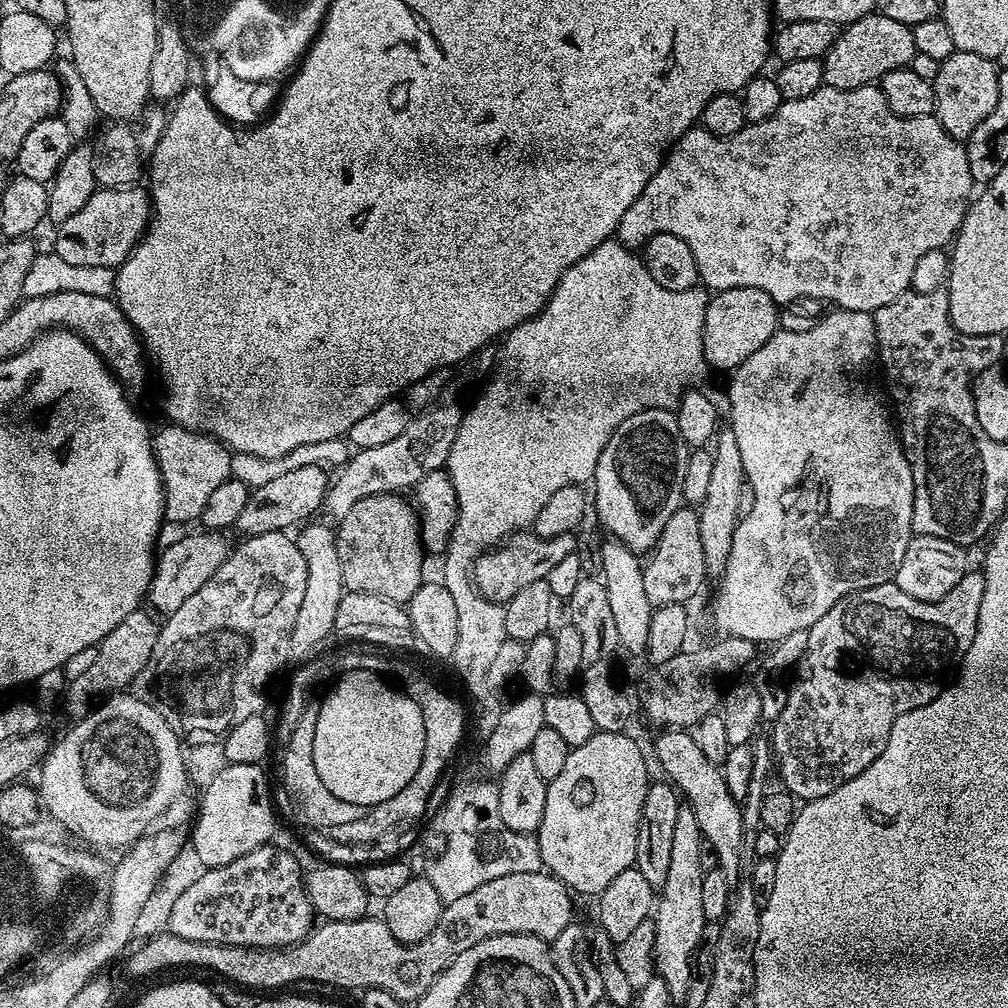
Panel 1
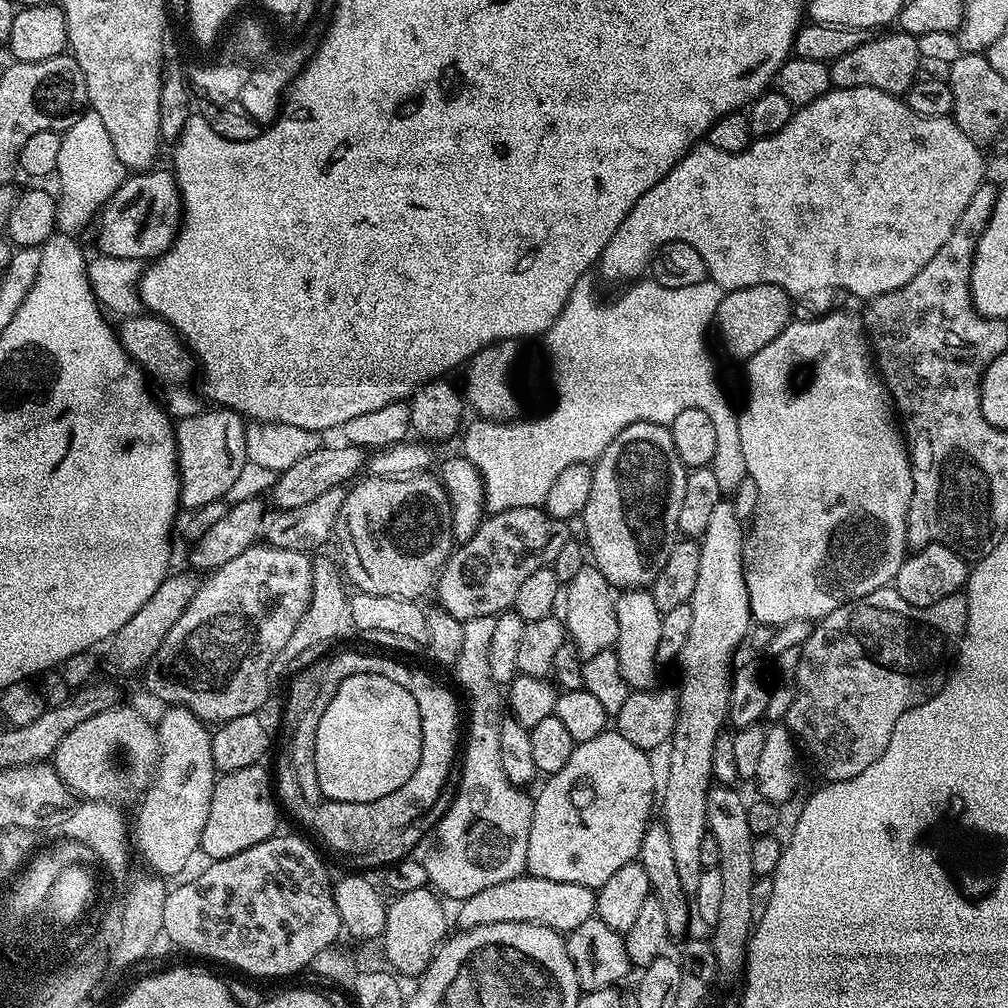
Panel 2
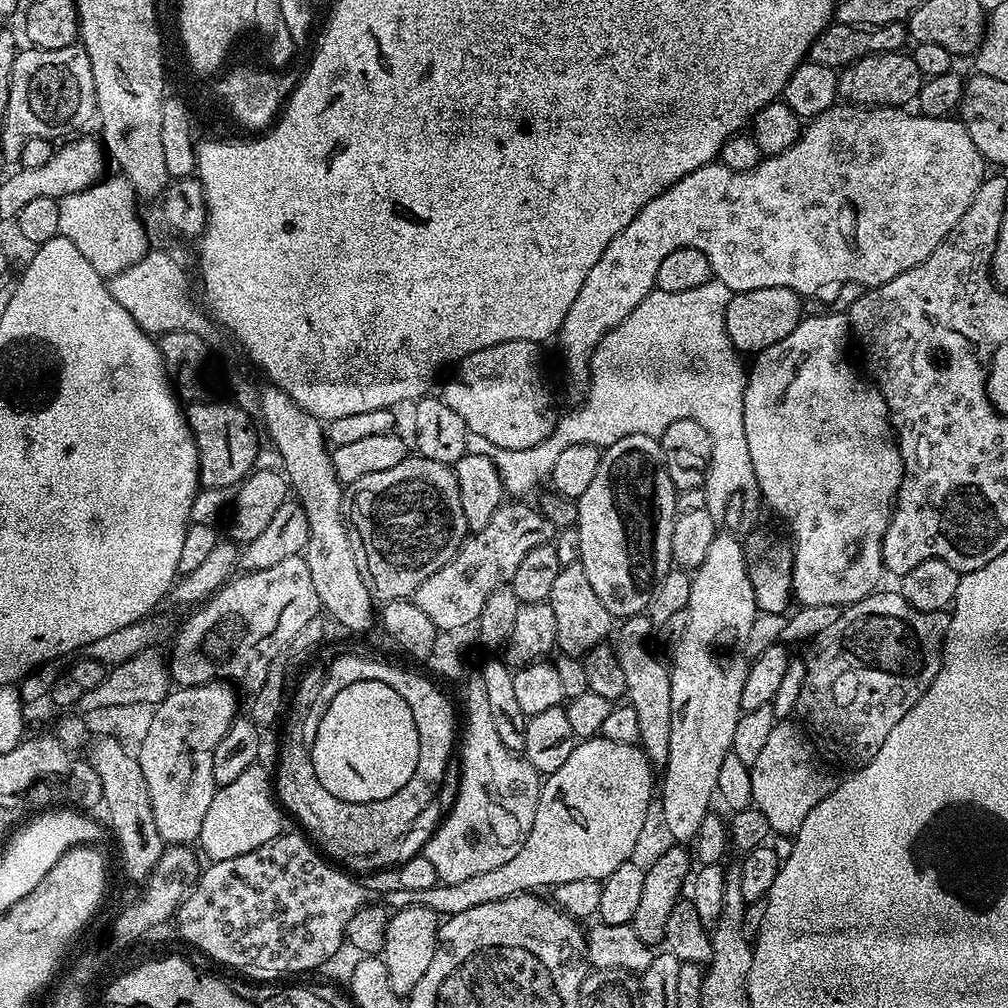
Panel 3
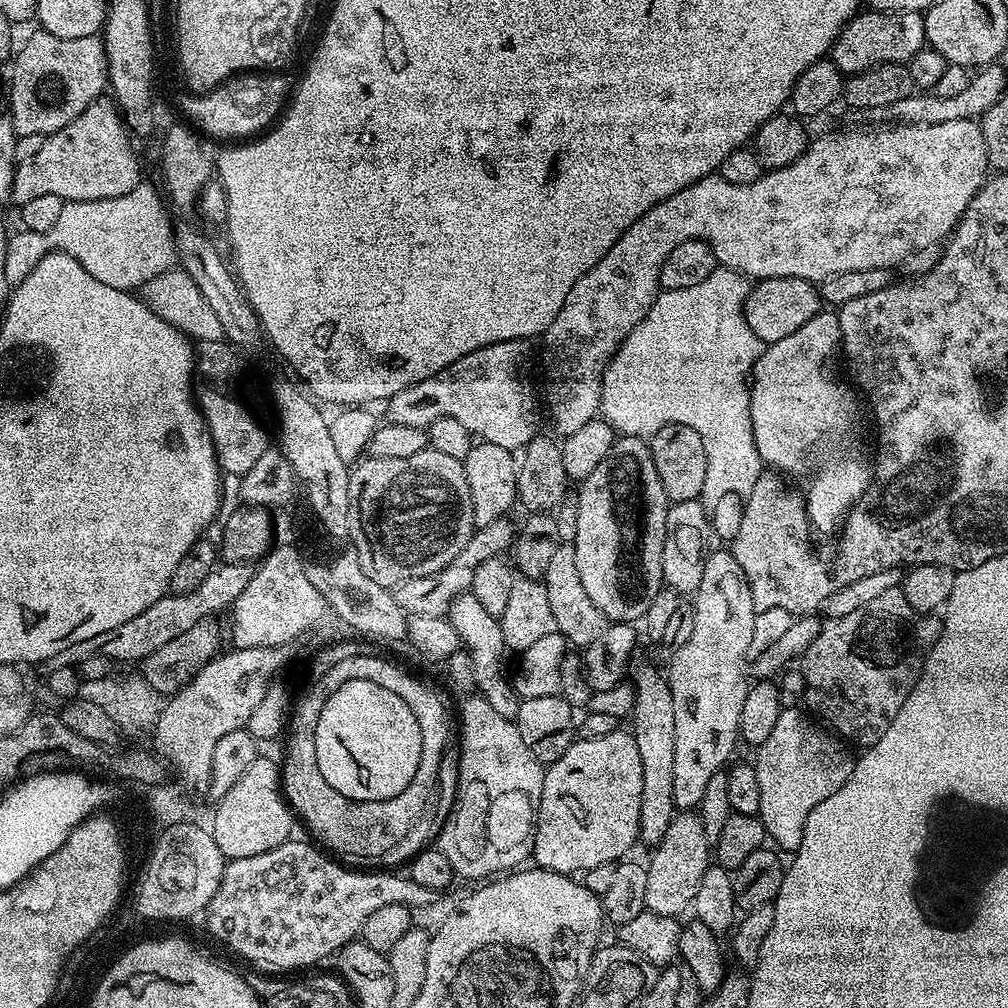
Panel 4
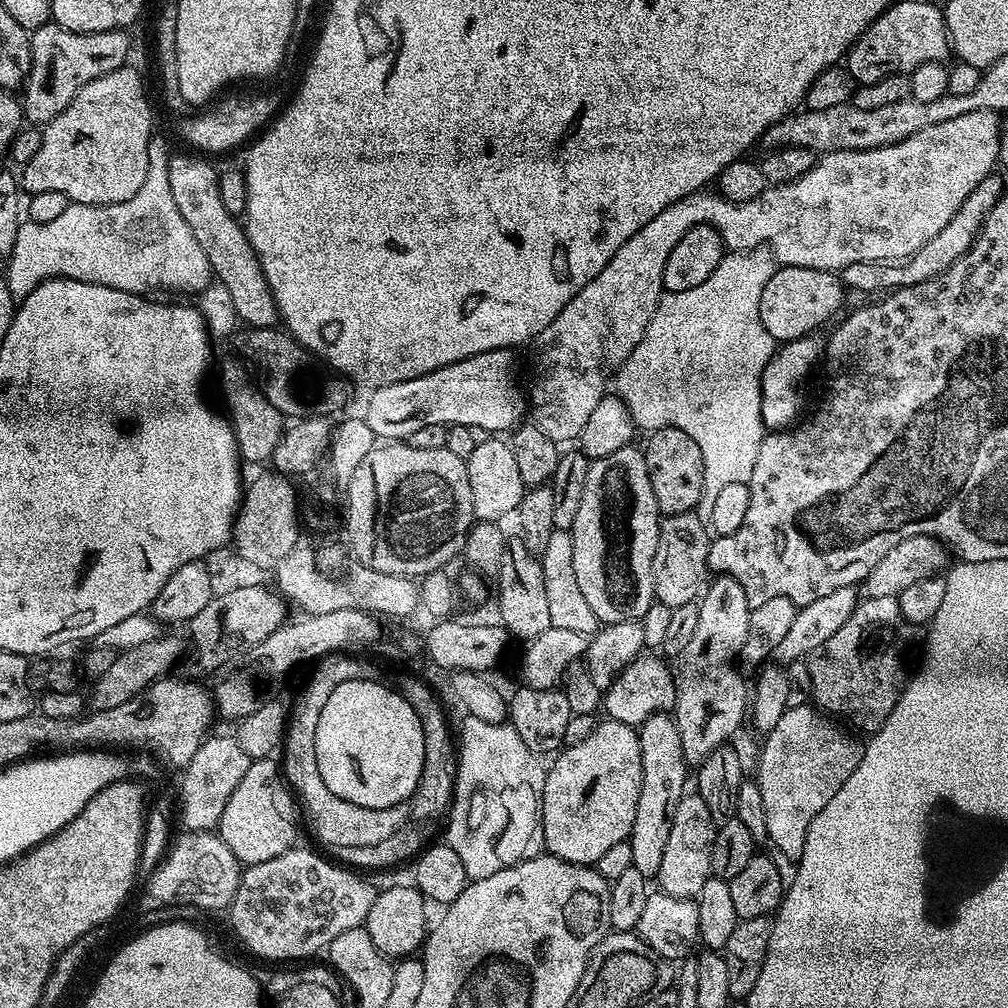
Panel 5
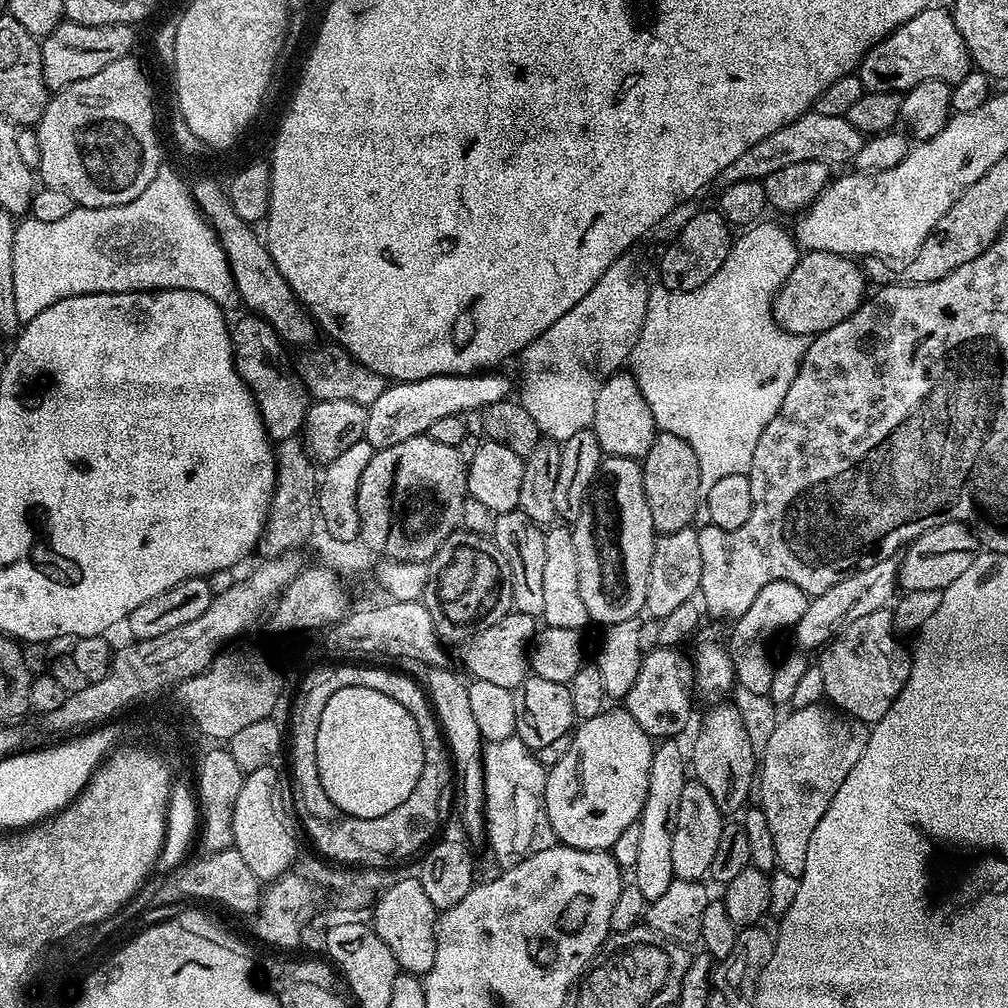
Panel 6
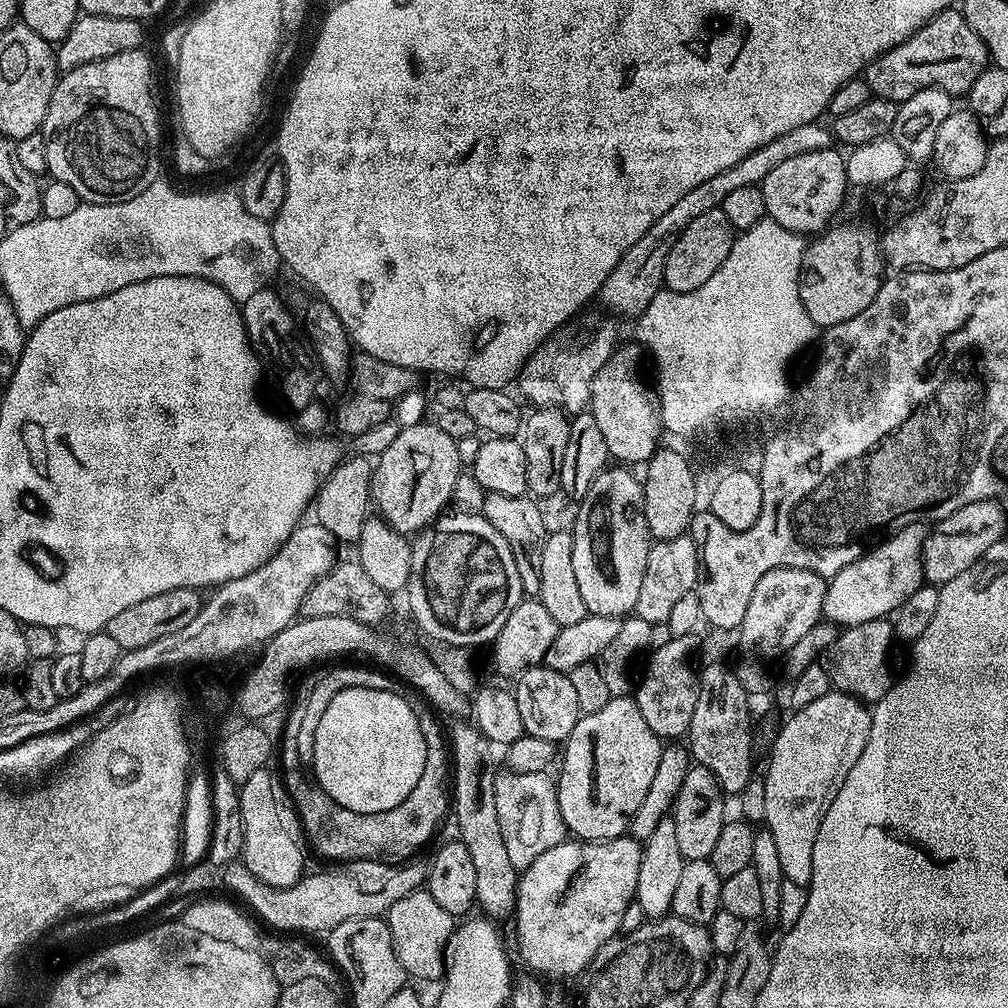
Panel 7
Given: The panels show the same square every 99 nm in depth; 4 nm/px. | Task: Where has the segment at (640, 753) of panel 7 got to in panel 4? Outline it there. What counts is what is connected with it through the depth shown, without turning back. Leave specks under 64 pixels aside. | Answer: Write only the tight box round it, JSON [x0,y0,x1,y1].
[531,730,642,874]

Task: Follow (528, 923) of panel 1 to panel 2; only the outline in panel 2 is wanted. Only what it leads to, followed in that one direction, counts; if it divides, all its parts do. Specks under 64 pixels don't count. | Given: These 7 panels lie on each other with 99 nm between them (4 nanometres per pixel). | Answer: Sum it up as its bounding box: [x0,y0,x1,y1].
[454,874,597,934]

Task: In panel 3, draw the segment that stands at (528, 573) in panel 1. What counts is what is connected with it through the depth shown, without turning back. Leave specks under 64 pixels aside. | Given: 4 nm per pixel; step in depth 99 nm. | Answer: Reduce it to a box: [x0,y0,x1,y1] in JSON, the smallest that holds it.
[414,502,553,634]

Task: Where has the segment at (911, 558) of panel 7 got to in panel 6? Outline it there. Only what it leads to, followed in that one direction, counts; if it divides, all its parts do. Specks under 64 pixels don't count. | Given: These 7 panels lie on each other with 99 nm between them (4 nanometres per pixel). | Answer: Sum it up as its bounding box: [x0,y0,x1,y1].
[794,559,898,650]

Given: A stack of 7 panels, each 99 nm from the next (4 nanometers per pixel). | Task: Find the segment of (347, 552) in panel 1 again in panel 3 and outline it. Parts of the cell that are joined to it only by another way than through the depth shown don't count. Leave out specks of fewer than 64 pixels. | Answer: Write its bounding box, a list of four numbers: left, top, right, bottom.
[346,454,469,602]

